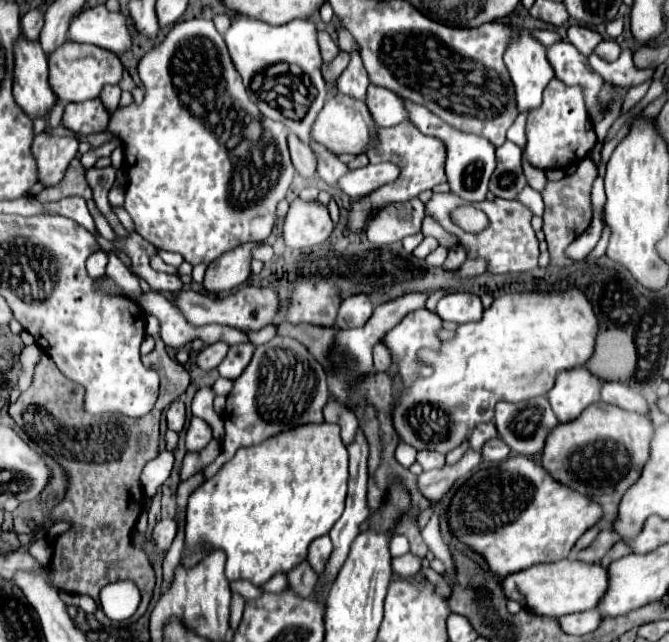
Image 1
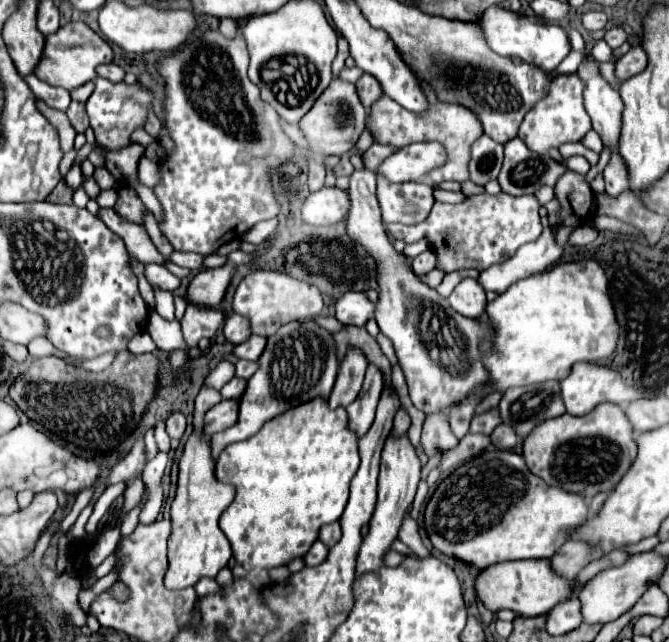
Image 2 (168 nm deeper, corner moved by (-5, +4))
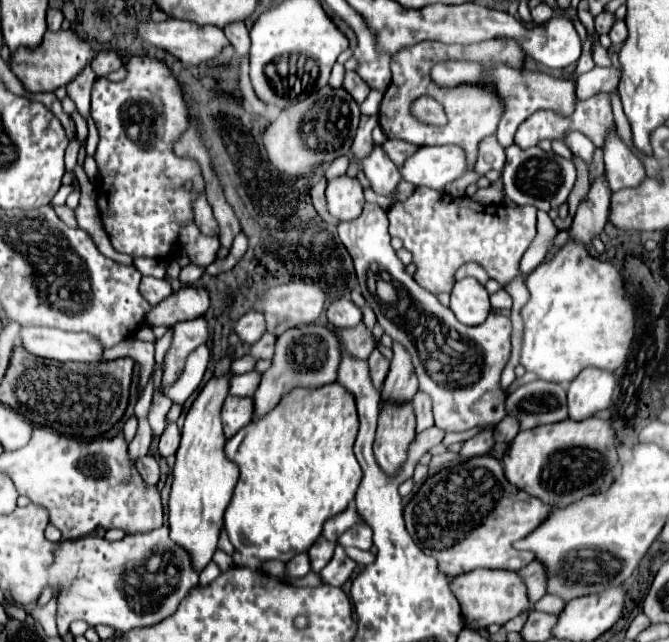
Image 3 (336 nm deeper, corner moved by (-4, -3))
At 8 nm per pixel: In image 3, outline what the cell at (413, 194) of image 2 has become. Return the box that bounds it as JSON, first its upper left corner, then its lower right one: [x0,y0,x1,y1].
[362,145,400,203]

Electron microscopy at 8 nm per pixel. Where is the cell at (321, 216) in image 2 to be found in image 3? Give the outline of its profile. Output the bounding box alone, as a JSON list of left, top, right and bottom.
[326,175,364,221]

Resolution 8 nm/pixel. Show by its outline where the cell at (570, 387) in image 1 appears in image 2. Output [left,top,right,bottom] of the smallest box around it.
[561,362,635,416]

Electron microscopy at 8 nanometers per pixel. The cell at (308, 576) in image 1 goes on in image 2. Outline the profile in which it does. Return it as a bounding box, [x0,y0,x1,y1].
[305,540,329,566]

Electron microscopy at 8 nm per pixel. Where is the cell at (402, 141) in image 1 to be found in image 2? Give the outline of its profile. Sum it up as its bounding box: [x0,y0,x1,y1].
[367,84,483,184]

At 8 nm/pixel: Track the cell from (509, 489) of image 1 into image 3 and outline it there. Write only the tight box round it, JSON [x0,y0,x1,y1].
[404,455,552,577]

